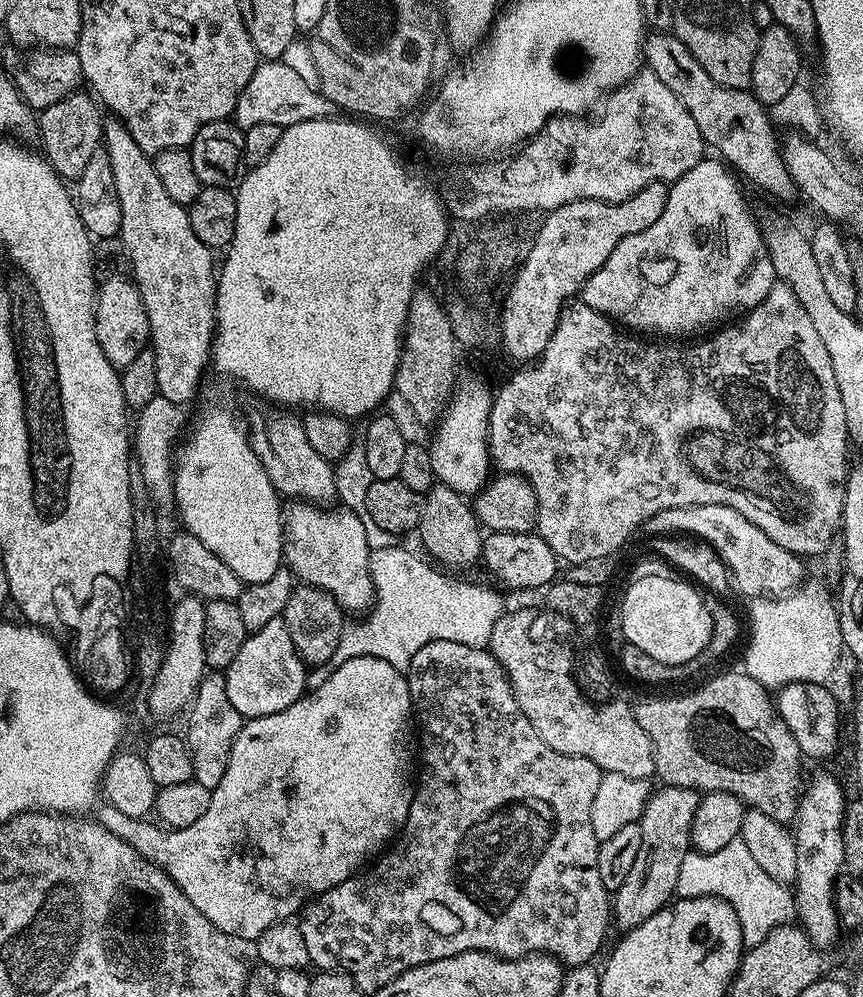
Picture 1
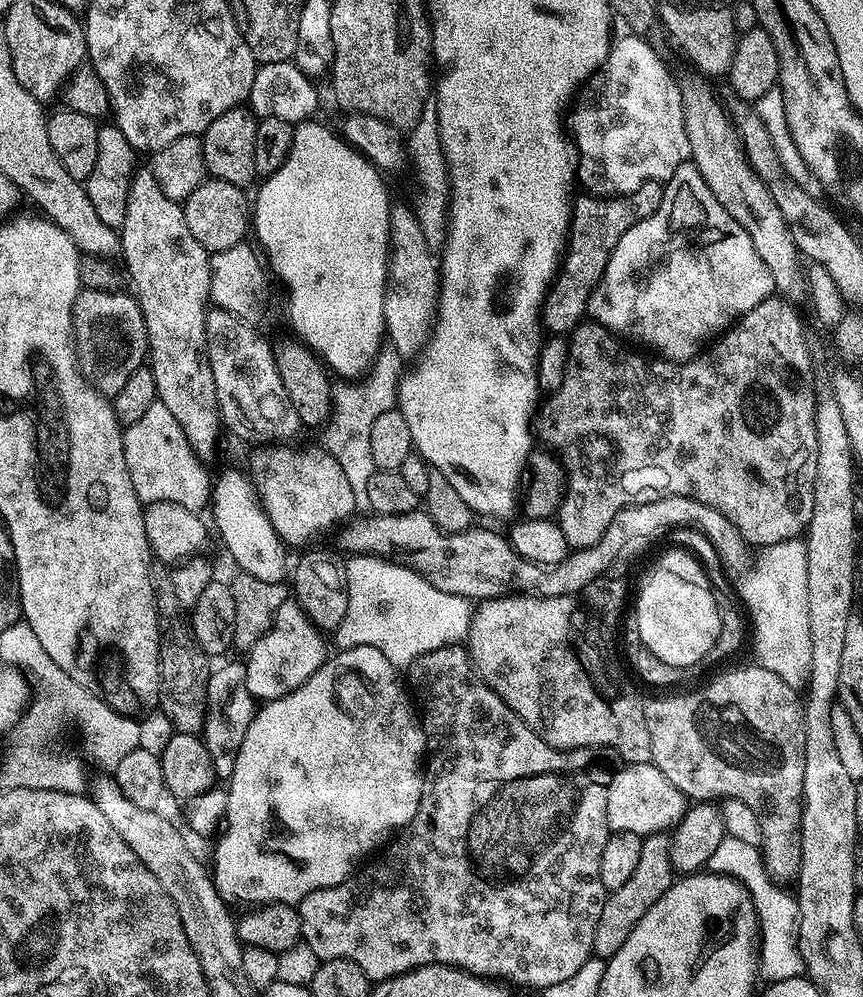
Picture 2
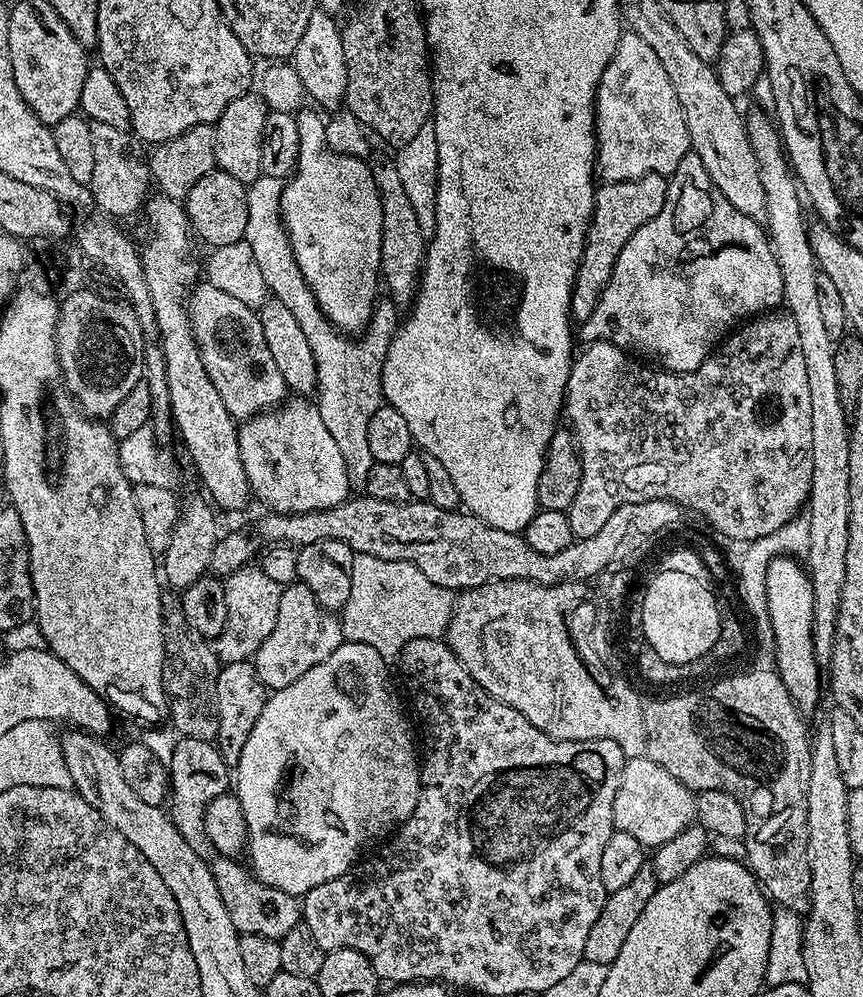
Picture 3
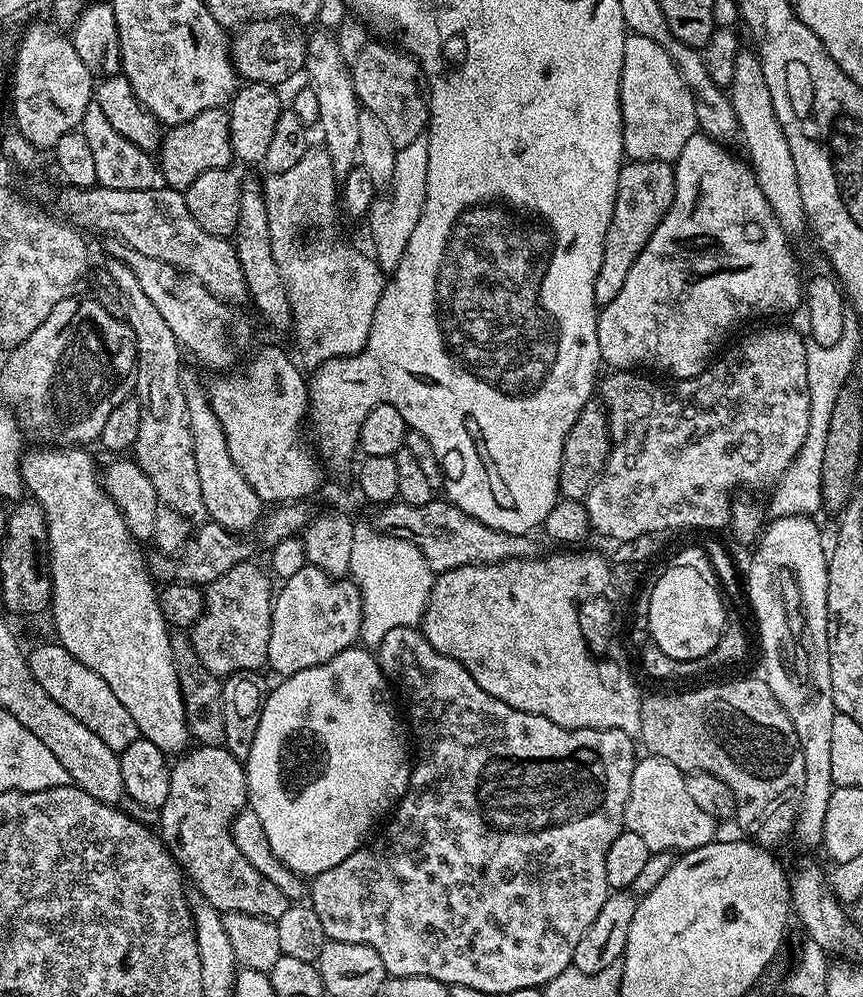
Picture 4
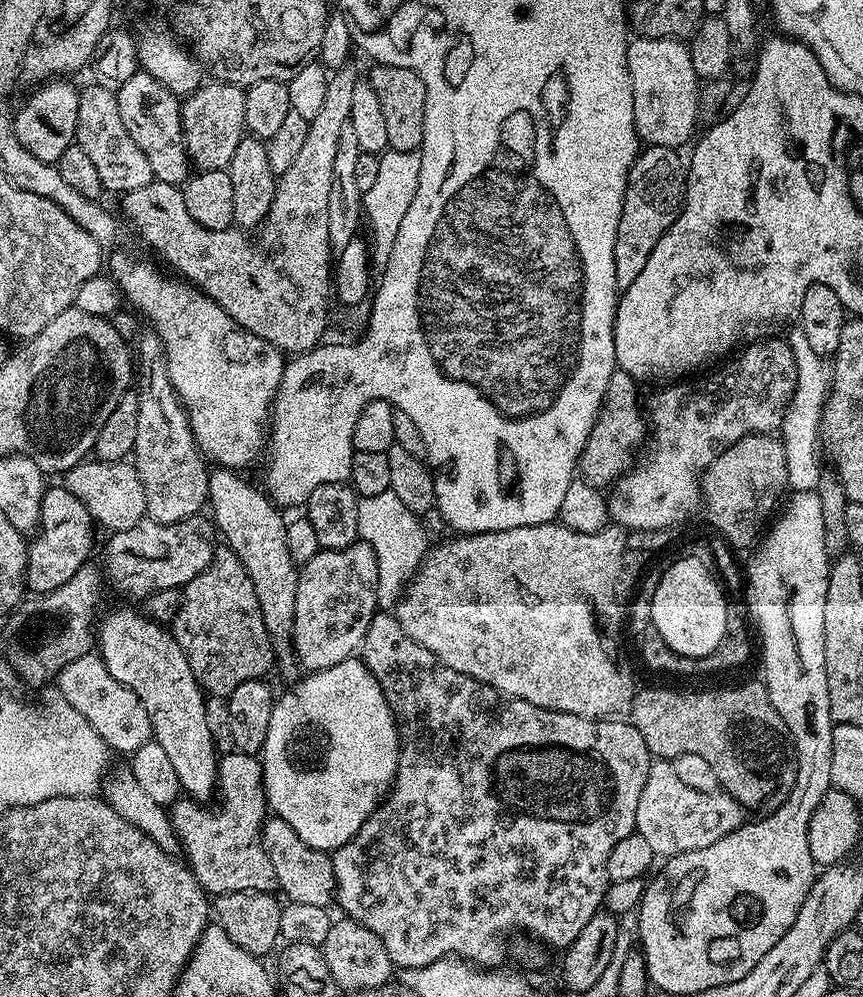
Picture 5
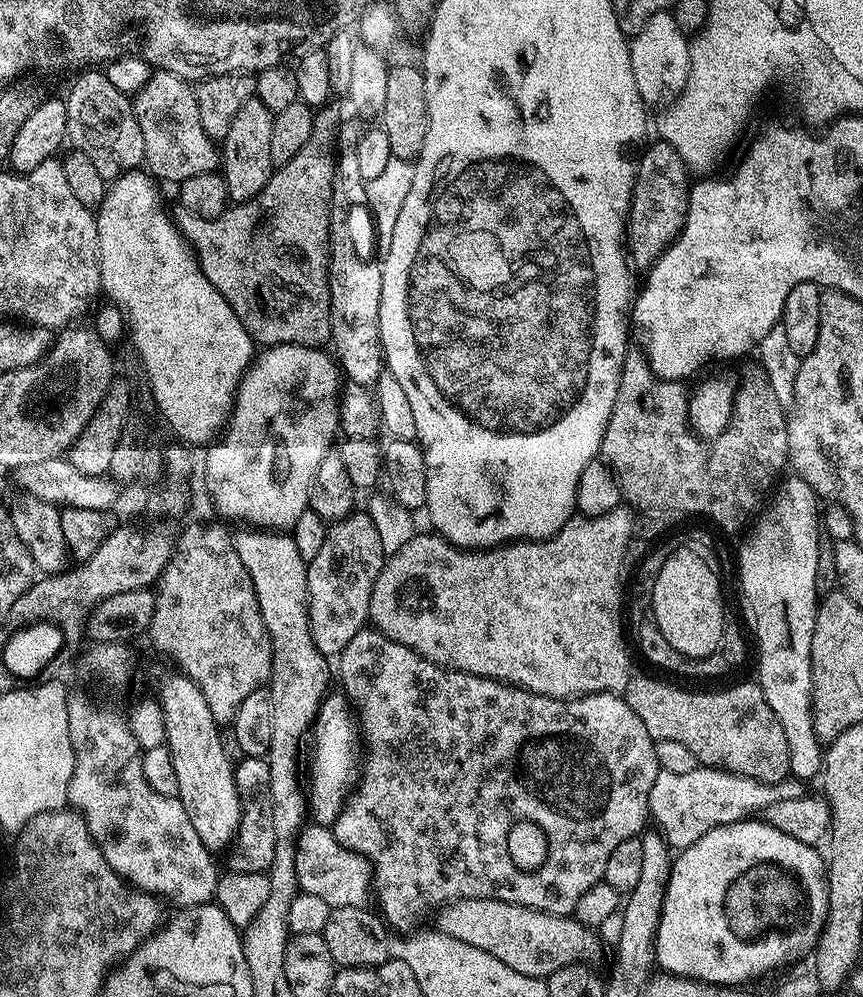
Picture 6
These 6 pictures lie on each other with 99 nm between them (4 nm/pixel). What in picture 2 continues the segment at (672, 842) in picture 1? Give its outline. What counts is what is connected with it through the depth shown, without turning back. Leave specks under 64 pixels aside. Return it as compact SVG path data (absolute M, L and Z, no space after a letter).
M655 832L643 837L642 851L634 874L630 874L630 879L622 886L618 886L618 890L605 895L602 915L598 918L598 930L594 932L592 947L597 957L607 958L618 954L618 950L622 950L623 944L626 943L626 938L630 938L630 930L634 930L634 926L642 922L642 914L646 914L646 910L650 910L650 906L654 906L654 902L658 902L658 898L666 894L666 890L670 890L674 882L674 869L670 856L671 842L671 835L663 832Z

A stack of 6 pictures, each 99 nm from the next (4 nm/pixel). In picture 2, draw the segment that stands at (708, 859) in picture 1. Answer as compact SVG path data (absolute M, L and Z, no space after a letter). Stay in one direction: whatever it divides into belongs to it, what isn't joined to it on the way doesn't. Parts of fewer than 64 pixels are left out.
M725 835L718 850L706 865L709 873L728 876L736 880L748 891L756 911L758 925L758 964L761 969L768 971L769 981L798 978L805 975L804 959L800 953L800 911L795 895L788 892L787 887L781 886L772 879L766 870L764 857L760 848L750 846L750 842L741 842L739 838Z

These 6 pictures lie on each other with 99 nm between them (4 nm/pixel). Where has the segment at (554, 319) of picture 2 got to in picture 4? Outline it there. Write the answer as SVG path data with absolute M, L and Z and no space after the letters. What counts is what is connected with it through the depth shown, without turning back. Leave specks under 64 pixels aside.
M628 160L621 167L614 212L610 218L610 228L606 230L601 266L594 278L597 305L603 306L618 298L618 290L622 290L622 285L626 282L630 266L662 222L666 210L670 210L670 202L674 202L675 177L676 169L667 160Z

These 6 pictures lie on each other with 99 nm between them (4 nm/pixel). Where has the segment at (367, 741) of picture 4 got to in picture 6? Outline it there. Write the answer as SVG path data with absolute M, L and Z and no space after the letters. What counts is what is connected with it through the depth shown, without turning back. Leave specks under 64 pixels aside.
M329 694L325 696L324 701L320 704L320 715L318 717L318 729L320 728L320 749L312 756L312 765L307 765L306 768L306 782L308 778L308 786L306 785L306 801L310 809L310 816L315 823L323 824L325 826L331 826L336 823L339 819L341 812L344 811L346 807L346 801L349 799L350 793L353 791L354 785L352 783L358 780L358 774L356 778L356 728L355 724L358 724L358 720L352 717L352 710L354 710L353 705L350 703L349 697L344 694L339 694L340 696L335 696L335 694Z

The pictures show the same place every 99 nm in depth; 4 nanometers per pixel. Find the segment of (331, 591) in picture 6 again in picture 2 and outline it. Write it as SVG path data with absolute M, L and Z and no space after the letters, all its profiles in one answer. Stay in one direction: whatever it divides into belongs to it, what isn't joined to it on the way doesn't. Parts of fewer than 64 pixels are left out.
M295 599L282 602L282 606L278 606L278 614L274 614L270 630L266 630L266 634L262 634L262 638L258 638L258 642L254 642L254 646L246 652L246 686L252 697L260 702L277 700L302 686L310 674L324 665L326 651L323 639L325 637L308 621Z

